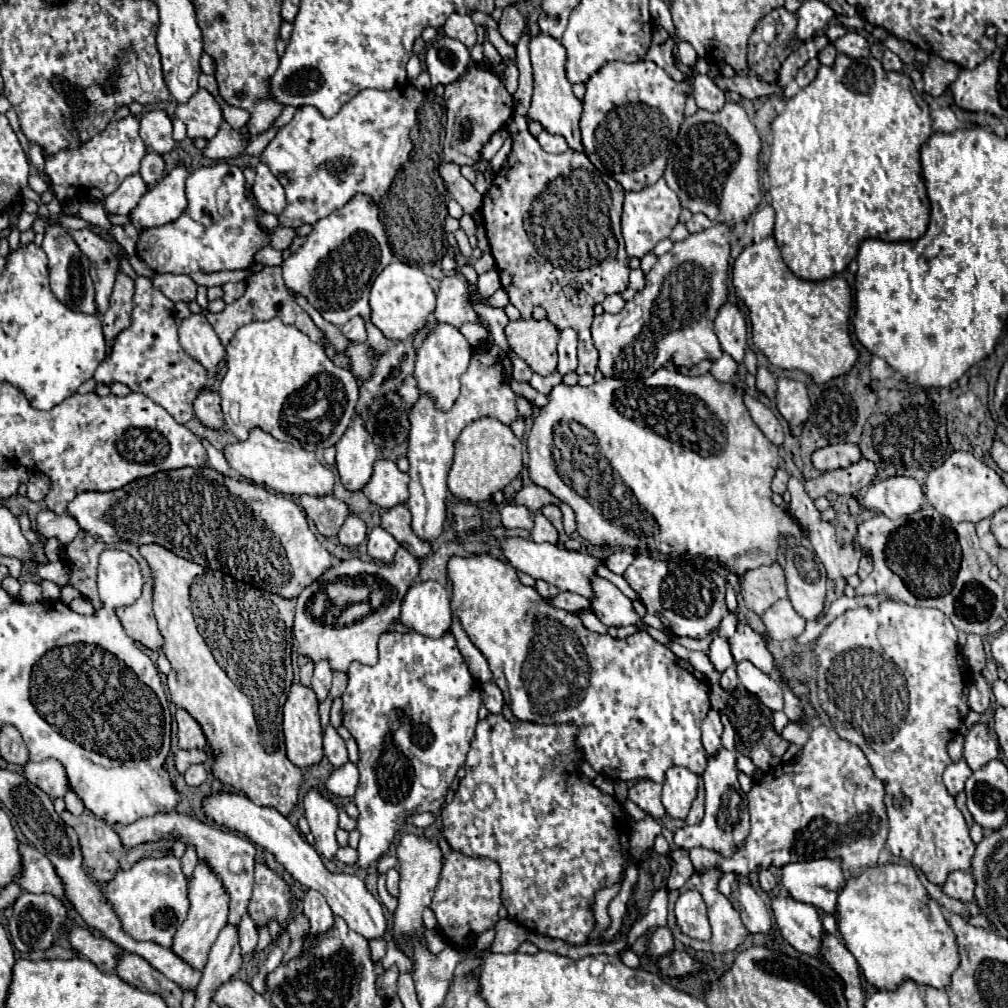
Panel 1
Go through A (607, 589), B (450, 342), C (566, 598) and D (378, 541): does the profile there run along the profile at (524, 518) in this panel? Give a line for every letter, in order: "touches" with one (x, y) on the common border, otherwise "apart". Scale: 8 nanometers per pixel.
A: apart
B: apart
C: apart
D: apart

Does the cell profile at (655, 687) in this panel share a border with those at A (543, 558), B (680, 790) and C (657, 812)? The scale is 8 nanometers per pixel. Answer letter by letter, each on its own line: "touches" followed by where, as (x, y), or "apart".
A: touches (511, 565)
B: touches (683, 767)
C: touches (649, 779)

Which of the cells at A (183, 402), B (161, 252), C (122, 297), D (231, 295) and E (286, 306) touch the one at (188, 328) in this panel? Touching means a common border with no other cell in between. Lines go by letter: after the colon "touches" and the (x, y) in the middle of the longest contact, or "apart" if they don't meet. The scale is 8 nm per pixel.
A: touches (191, 355)
B: apart
C: apart
D: apart
E: touches (213, 330)

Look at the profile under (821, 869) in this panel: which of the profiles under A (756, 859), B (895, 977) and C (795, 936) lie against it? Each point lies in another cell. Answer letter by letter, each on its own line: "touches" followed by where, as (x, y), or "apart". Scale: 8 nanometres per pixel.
A: touches (817, 859)
B: touches (839, 892)
C: touches (801, 901)

